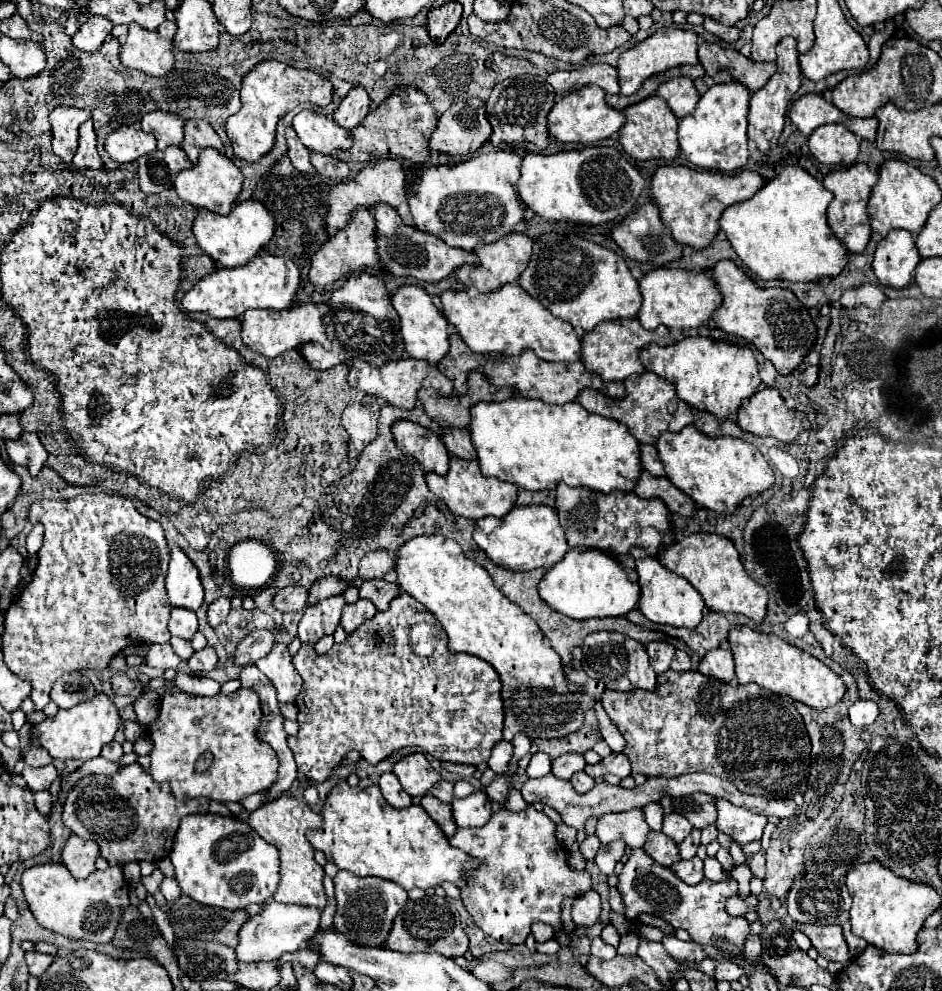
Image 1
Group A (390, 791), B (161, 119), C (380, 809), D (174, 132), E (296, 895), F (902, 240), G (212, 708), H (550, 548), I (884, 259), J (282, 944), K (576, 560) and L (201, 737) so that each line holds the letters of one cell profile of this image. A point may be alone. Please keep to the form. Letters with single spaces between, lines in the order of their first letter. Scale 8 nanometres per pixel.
A
B D
C
E
F I
G L
H
J
K

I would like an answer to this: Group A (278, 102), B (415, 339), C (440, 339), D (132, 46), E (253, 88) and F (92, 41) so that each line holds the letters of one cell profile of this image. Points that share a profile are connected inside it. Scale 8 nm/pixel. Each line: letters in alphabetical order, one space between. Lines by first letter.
A E
B C
D
F

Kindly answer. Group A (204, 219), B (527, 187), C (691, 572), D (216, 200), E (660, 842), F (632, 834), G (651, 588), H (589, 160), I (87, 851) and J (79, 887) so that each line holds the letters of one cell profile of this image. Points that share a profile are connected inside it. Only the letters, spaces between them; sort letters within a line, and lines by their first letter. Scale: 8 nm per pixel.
A
B H
C
D
E
F
G
I
J

